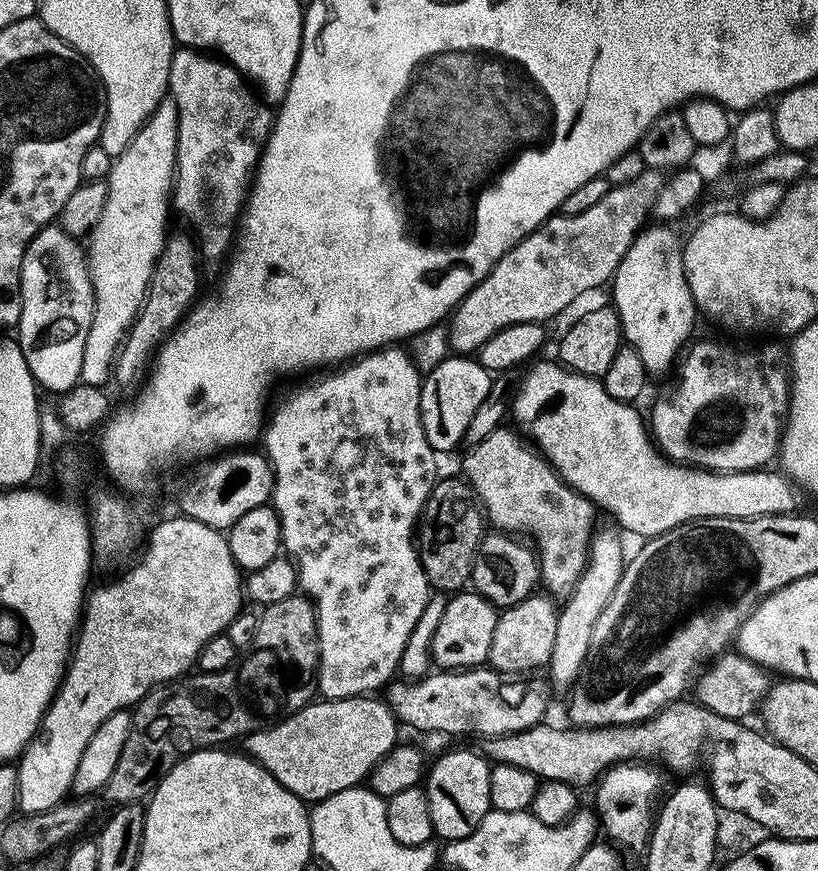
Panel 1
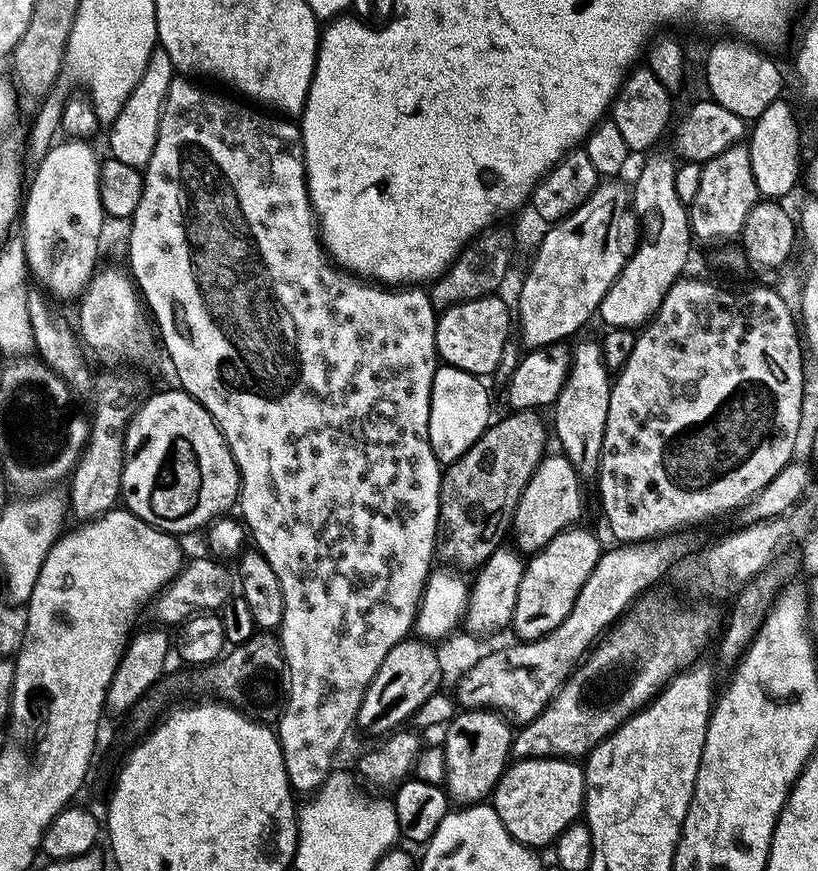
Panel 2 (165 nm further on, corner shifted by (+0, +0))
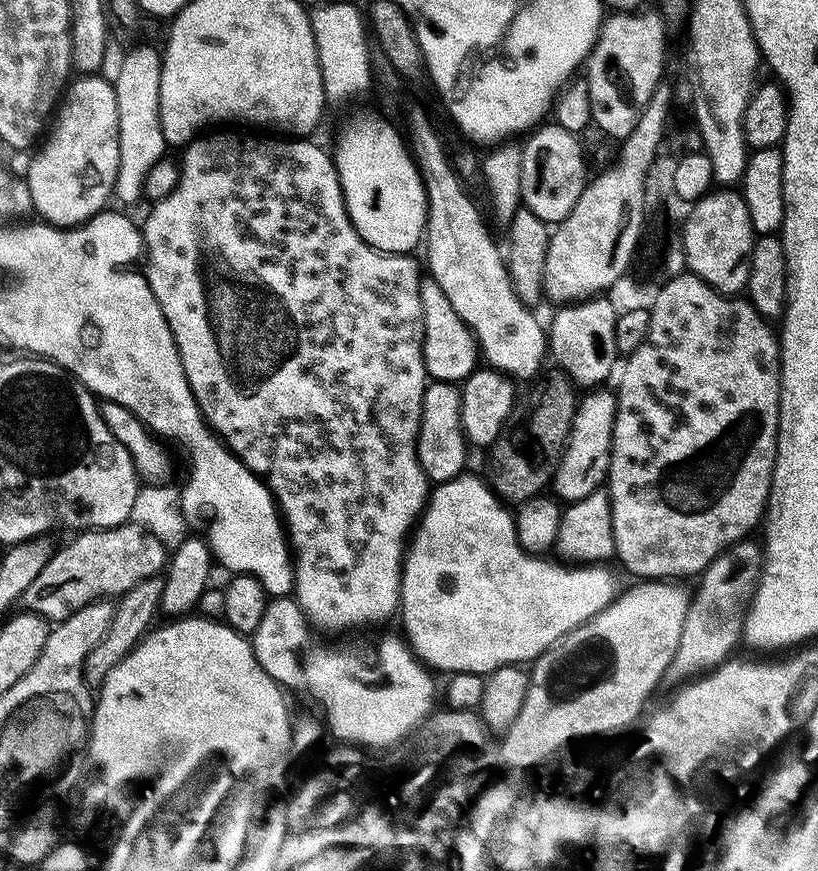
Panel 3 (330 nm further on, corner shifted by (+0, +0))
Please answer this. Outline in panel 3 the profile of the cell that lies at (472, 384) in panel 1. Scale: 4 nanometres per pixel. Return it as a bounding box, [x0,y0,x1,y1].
[418,382,470,485]

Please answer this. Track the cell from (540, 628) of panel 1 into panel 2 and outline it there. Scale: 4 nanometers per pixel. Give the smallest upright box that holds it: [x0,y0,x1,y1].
[512,526,601,642]

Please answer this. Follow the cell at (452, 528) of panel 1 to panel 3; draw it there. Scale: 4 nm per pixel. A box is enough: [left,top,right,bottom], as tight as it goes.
[487,367,578,506]

